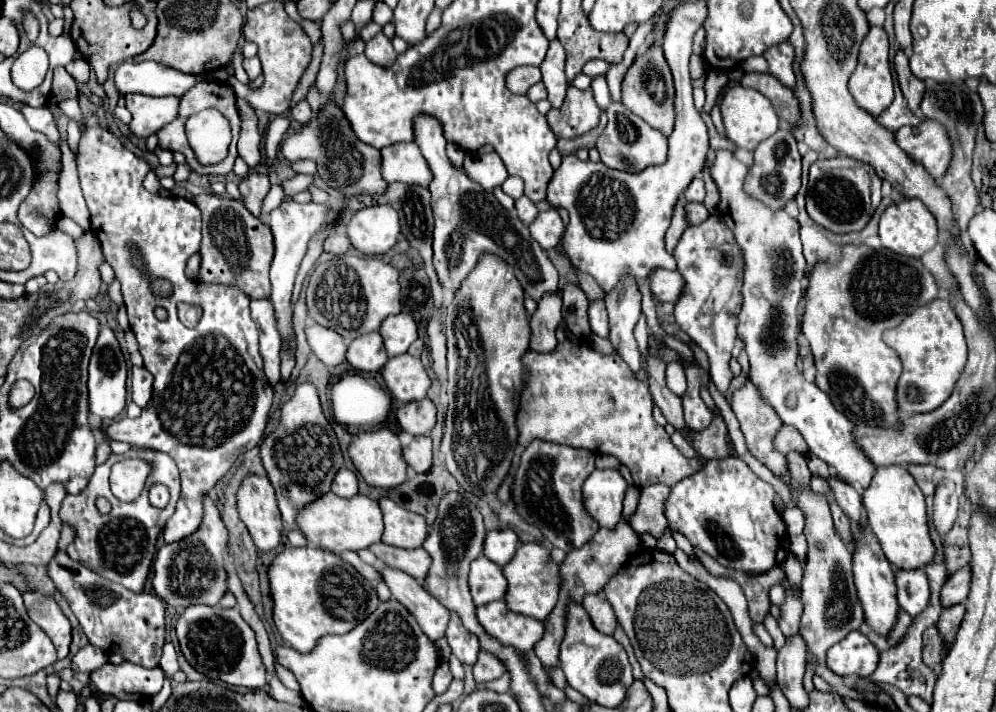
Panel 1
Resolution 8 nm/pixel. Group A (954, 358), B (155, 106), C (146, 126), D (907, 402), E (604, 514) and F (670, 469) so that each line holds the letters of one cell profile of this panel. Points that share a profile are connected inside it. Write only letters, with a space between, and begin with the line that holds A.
A D
B C
E
F

